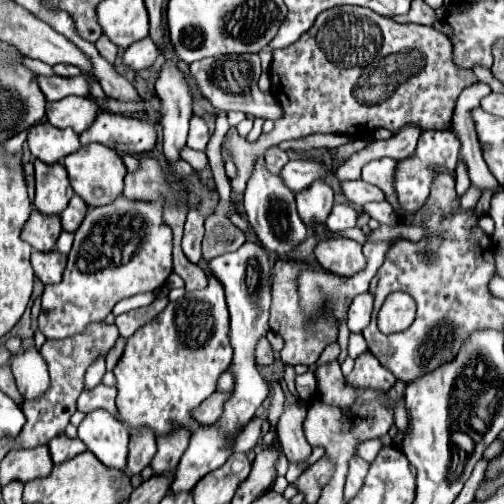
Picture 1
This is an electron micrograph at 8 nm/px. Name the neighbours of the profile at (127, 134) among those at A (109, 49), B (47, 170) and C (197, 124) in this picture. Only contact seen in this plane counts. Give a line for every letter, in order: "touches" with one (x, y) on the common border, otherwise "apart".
A: apart
B: apart
C: apart

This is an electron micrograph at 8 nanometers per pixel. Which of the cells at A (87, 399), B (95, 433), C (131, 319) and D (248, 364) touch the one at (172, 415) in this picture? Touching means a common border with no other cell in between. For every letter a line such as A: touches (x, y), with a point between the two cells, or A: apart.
A: touches (115, 402)
B: touches (124, 423)
C: touches (148, 321)
D: touches (228, 313)

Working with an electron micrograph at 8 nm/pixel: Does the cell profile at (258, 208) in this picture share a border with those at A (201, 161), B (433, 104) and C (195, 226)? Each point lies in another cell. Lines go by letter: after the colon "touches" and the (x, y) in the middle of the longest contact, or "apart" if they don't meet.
A: apart
B: touches (250, 174)
C: apart

